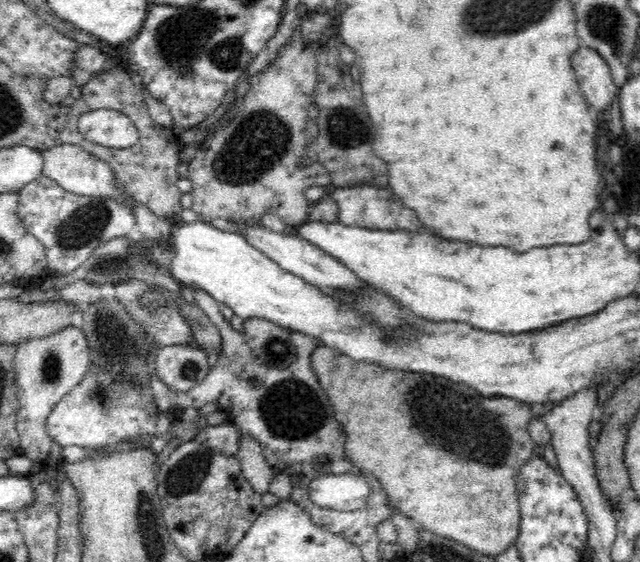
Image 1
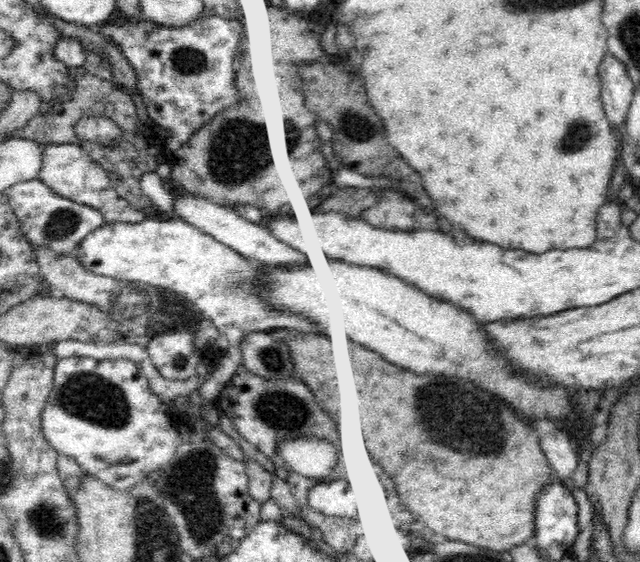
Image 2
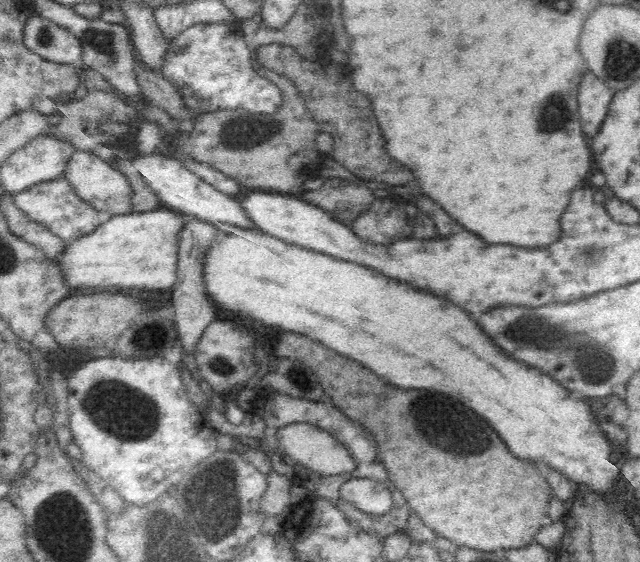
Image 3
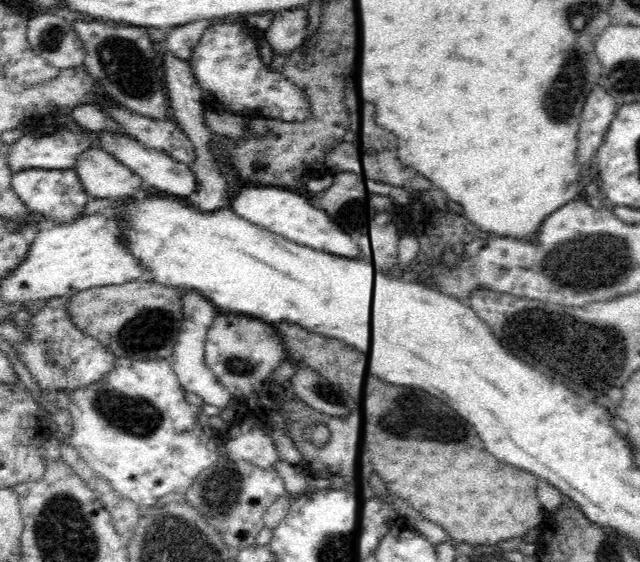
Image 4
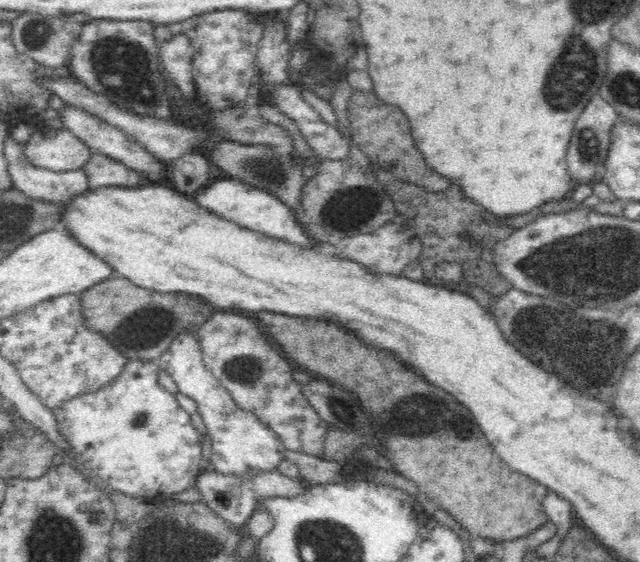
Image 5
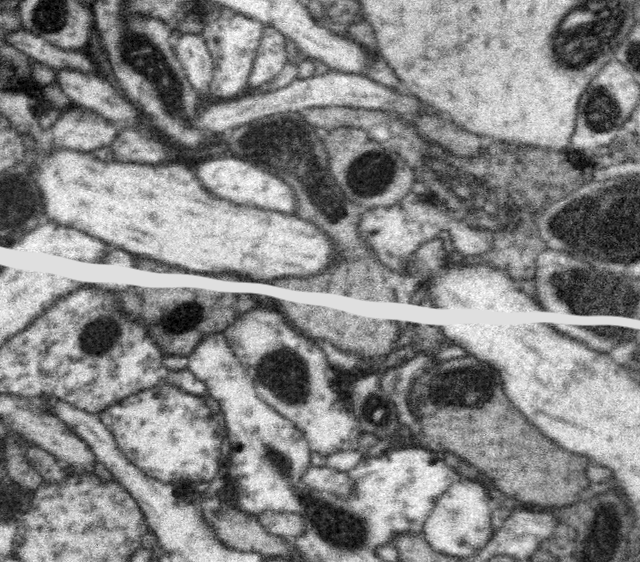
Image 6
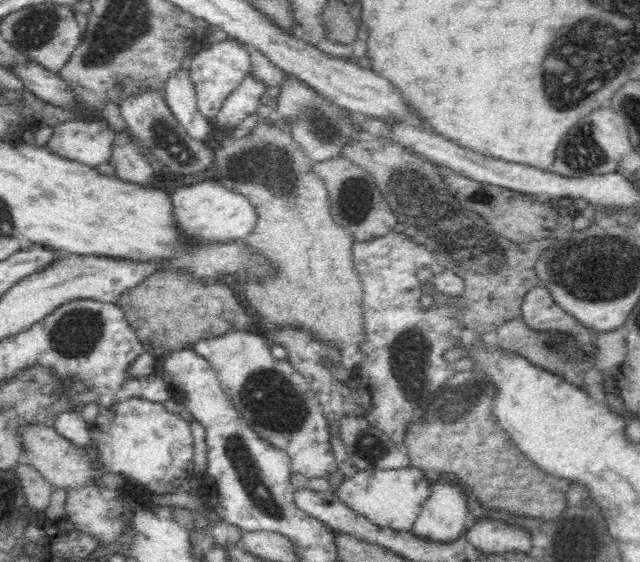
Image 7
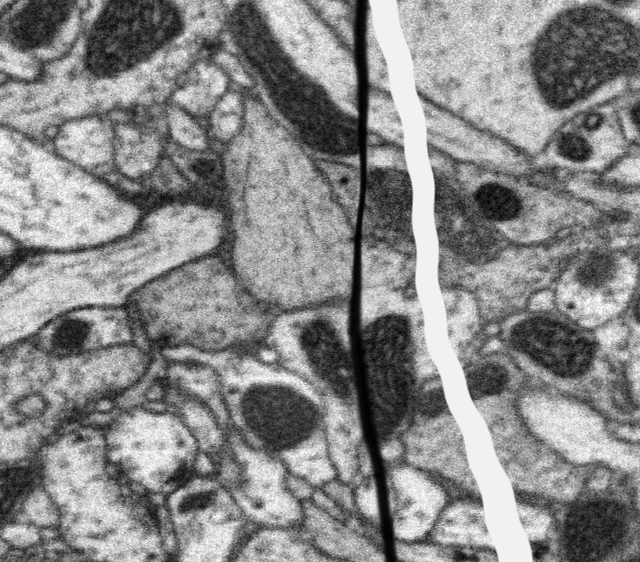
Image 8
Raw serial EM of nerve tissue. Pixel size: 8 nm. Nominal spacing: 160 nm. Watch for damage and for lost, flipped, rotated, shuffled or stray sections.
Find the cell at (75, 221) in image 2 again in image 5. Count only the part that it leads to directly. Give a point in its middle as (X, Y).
(42, 186)

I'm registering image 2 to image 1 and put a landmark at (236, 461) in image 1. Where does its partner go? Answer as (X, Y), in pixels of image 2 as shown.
(230, 458)

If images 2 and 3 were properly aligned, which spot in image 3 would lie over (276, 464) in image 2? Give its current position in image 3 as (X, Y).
(290, 465)

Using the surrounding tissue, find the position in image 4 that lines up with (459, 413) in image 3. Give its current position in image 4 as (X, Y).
(441, 408)

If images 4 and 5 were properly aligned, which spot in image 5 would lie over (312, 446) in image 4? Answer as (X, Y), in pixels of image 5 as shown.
(303, 443)

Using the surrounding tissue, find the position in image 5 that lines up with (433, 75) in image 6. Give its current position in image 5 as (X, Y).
(427, 105)

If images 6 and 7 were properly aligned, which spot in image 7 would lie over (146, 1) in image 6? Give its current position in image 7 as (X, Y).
(136, 22)

